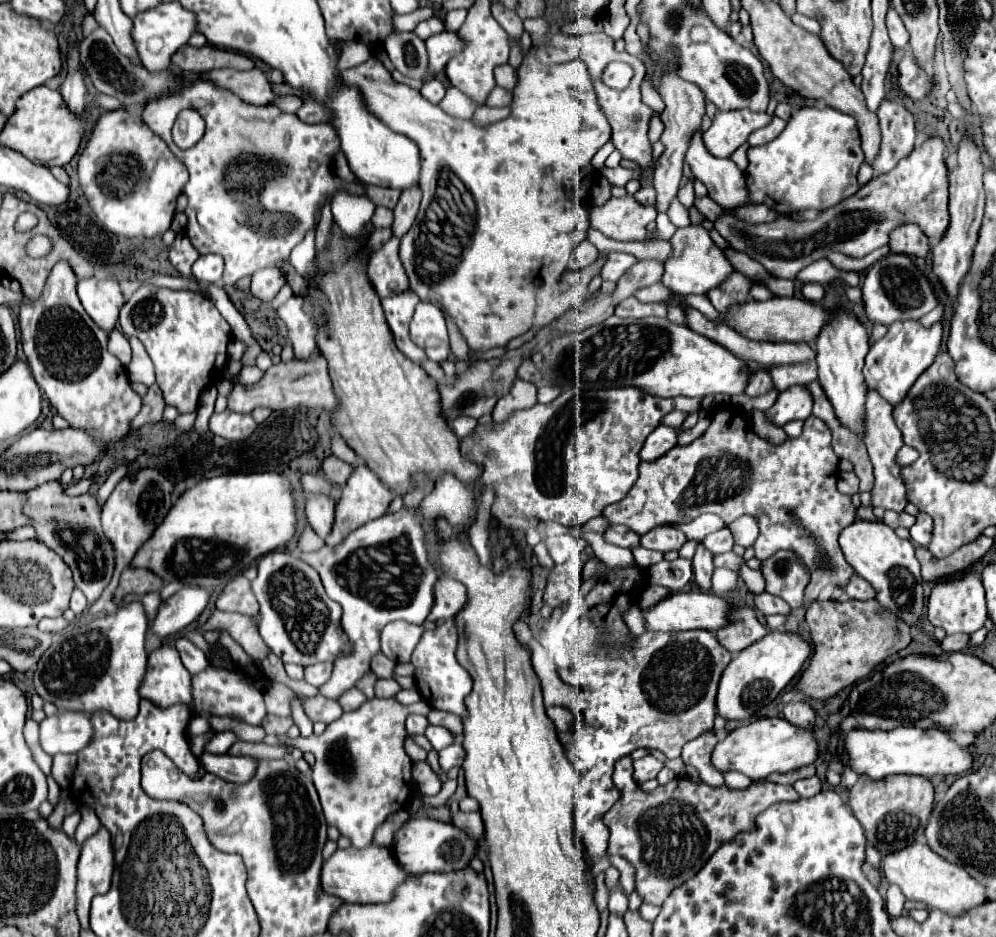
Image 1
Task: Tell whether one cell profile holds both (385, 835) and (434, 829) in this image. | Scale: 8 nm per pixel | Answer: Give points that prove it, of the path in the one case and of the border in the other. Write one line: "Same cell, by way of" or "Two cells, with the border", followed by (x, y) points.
Two cells, with the border (393, 849), (397, 833), (417, 815)

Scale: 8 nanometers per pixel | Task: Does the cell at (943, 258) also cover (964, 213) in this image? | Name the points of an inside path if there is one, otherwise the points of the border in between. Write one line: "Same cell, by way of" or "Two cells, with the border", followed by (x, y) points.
Same cell, by way of (944, 258)

